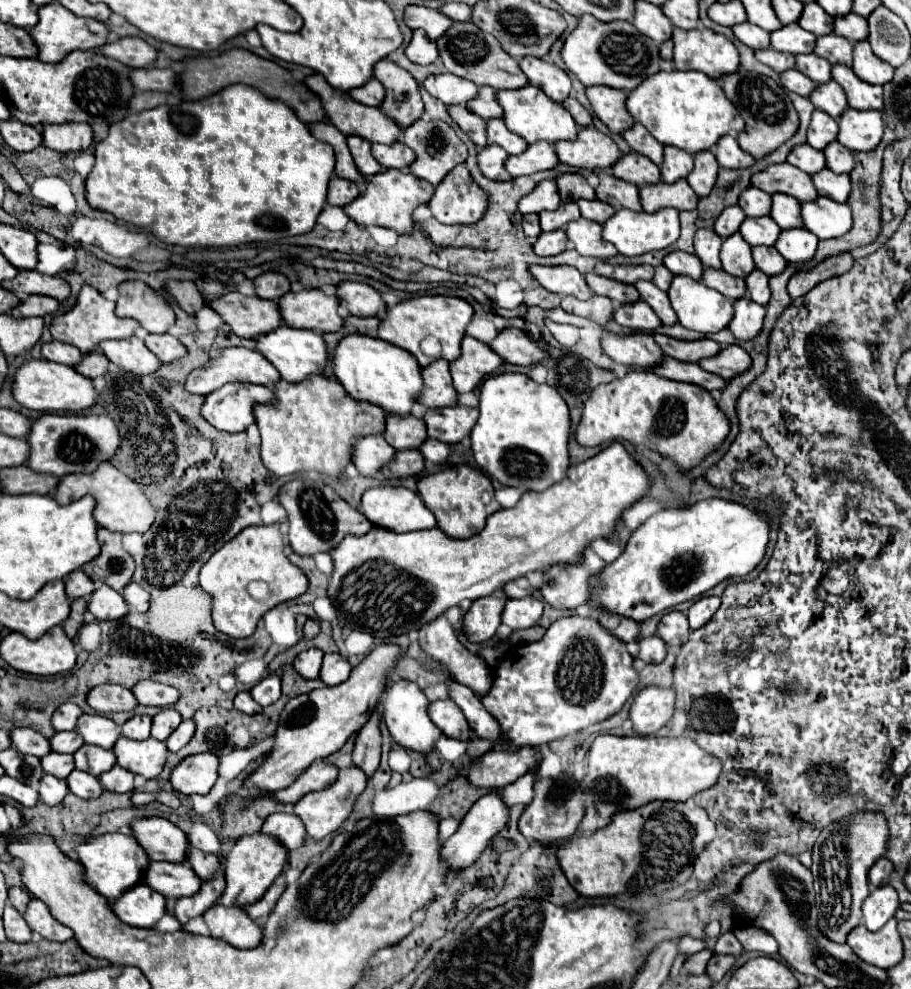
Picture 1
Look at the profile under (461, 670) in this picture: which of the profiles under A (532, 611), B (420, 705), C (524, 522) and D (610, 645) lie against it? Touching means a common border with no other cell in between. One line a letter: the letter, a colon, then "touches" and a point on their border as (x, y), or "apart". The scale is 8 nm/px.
A: apart
B: apart
C: touches (430, 621)
D: touches (490, 686)

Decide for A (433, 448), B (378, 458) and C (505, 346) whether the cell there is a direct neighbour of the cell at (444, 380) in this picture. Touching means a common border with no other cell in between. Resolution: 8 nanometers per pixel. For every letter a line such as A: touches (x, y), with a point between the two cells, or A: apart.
A: apart
B: apart
C: apart

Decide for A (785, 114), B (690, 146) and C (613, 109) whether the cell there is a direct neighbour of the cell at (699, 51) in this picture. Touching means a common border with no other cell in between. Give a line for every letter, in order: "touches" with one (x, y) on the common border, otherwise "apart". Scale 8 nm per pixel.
A: touches (728, 74)
B: touches (698, 71)
C: apart

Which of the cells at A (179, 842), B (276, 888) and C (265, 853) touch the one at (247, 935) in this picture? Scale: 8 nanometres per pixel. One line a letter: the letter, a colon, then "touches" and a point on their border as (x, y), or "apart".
A: apart
B: touches (251, 917)
C: touches (229, 906)

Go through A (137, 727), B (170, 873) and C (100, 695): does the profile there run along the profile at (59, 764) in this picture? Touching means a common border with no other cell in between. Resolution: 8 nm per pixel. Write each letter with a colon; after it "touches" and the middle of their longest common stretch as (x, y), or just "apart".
A: apart
B: apart
C: apart

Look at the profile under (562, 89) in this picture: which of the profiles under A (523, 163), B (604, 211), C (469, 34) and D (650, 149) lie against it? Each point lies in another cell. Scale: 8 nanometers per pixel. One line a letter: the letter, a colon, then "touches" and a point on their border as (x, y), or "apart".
A: apart
B: apart
C: touches (523, 72)
D: apart

